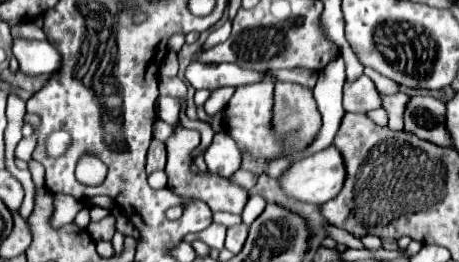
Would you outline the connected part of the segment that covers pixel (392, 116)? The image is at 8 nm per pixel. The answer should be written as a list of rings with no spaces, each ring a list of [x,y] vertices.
[[[403,91],[393,93],[393,95],[381,95],[383,109],[389,115],[389,127],[393,131],[403,131],[403,107],[407,105],[407,99],[409,95]]]

